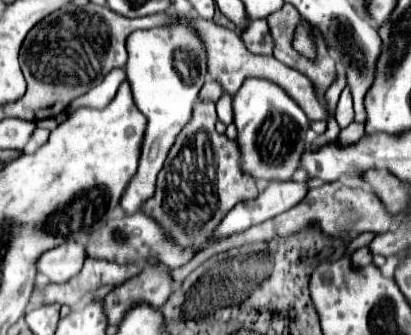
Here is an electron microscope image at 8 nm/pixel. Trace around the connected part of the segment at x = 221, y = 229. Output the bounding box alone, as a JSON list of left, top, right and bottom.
[214,182,308,240]

